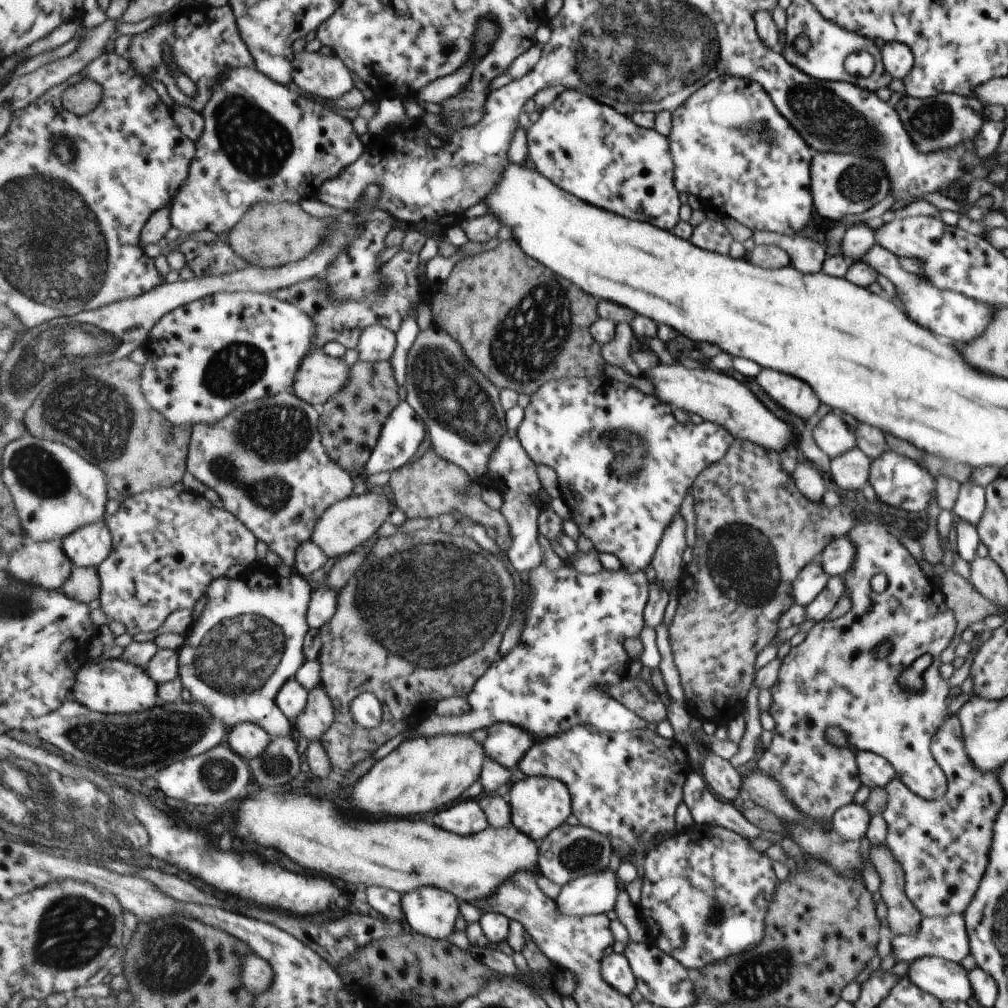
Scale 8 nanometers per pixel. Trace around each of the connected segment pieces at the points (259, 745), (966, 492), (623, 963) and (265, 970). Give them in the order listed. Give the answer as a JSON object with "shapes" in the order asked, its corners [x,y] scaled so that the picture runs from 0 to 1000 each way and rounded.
{"shapes":[[[[241,717],[228,722],[225,730],[228,741],[246,756],[266,744],[271,731],[259,719]]],[[[961,477],[952,479],[951,492],[944,504],[947,514],[967,521],[976,505],[976,484]]],[[[606,945],[600,948],[597,953],[597,964],[600,972],[620,988],[624,988],[632,980],[631,965],[628,964],[620,945]]],[[[251,945],[247,946],[245,950],[241,950],[239,973],[251,987],[266,983],[266,980],[270,979],[271,971],[273,971],[273,965],[270,956],[267,956],[262,949]]]]}

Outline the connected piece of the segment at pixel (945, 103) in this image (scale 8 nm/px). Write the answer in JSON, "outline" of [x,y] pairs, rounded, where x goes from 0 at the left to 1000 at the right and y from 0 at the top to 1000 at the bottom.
{"outline":[[[934,92],[917,98],[896,95],[885,106],[892,112],[894,123],[905,136],[910,149],[918,151],[944,146],[955,138],[965,138],[977,119],[973,112],[975,104],[967,96],[947,92]]]}

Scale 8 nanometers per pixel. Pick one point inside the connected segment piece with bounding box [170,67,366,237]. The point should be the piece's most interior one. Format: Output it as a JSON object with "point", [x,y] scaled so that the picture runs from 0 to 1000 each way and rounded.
{"point":[259,141]}

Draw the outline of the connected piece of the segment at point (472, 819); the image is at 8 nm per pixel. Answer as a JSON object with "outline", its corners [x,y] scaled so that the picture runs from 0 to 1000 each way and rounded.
{"outline":[[[474,792],[461,793],[452,800],[437,803],[429,813],[432,818],[457,829],[469,829],[486,820]]]}

